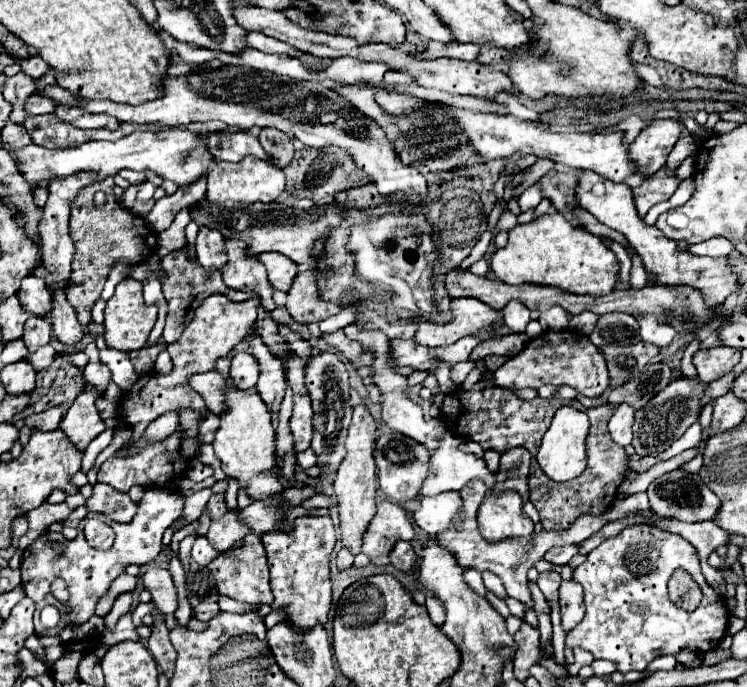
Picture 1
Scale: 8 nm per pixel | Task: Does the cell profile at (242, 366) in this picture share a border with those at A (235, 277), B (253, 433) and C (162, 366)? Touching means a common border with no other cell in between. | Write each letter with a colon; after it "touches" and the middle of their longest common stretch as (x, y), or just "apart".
A: apart
B: touches (231, 377)
C: apart

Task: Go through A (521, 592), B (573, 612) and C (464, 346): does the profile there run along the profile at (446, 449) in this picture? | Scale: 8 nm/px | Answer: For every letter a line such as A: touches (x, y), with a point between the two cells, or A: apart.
A: touches (479, 480)
B: apart
C: apart

